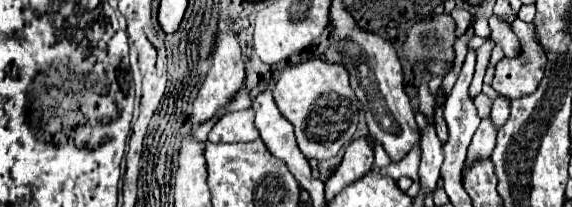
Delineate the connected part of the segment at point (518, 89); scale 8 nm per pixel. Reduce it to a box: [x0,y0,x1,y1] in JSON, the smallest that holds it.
[491,20,545,98]

